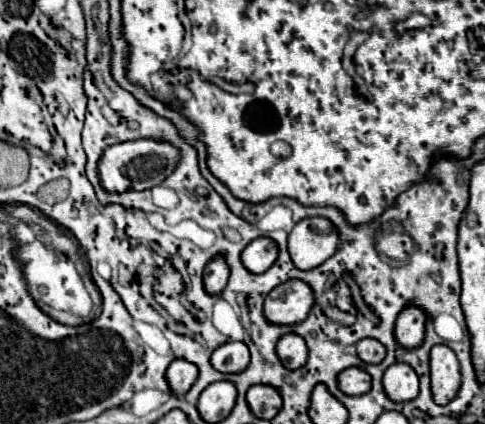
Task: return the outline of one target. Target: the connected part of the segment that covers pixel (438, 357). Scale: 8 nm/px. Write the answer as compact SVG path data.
M436 344L430 352L432 396L436 404L448 404L460 388L460 364L446 344Z

